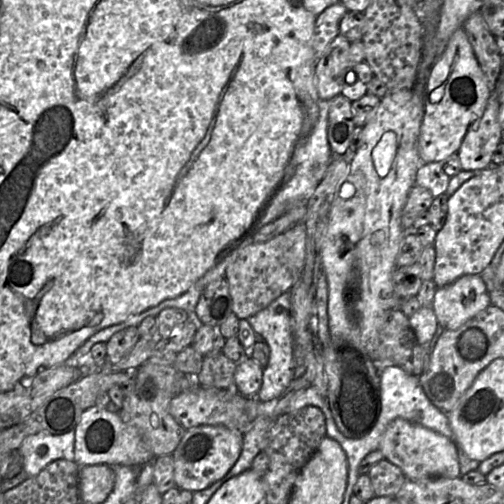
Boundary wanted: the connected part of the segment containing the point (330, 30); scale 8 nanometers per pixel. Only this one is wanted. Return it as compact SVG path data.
M338 2L316 16L313 49L317 59L322 56L333 39L340 34L340 22L347 12L347 8Z

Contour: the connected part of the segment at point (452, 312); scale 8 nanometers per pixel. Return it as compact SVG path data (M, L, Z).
M466 274L437 288L432 308L438 324L455 330L491 304L486 285L479 274Z

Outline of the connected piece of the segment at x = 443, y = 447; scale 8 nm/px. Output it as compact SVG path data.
M396 418L388 425L378 450L383 453L385 459L398 466L407 479L461 477L459 459L454 443L446 436L404 418Z

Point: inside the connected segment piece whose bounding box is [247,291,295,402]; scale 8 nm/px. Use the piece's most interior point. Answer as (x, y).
(274, 323)

